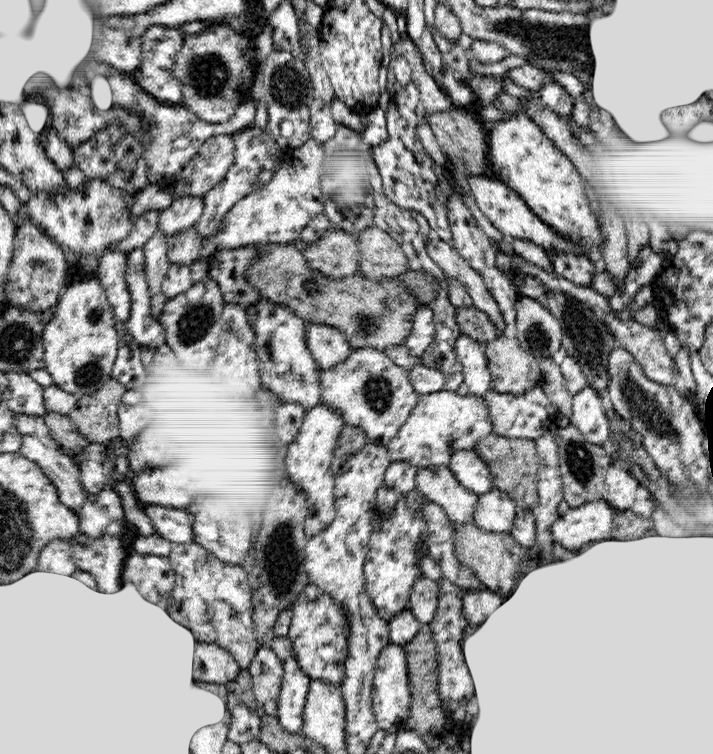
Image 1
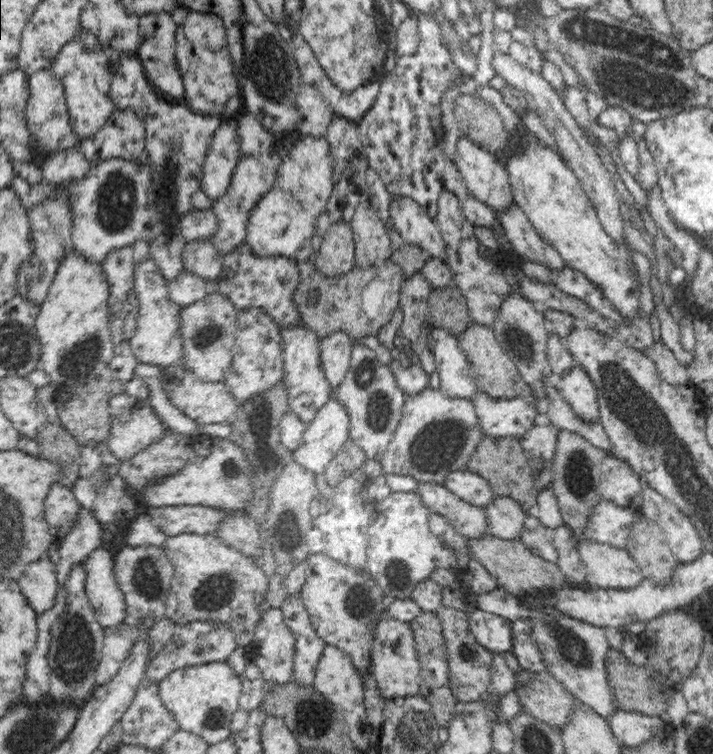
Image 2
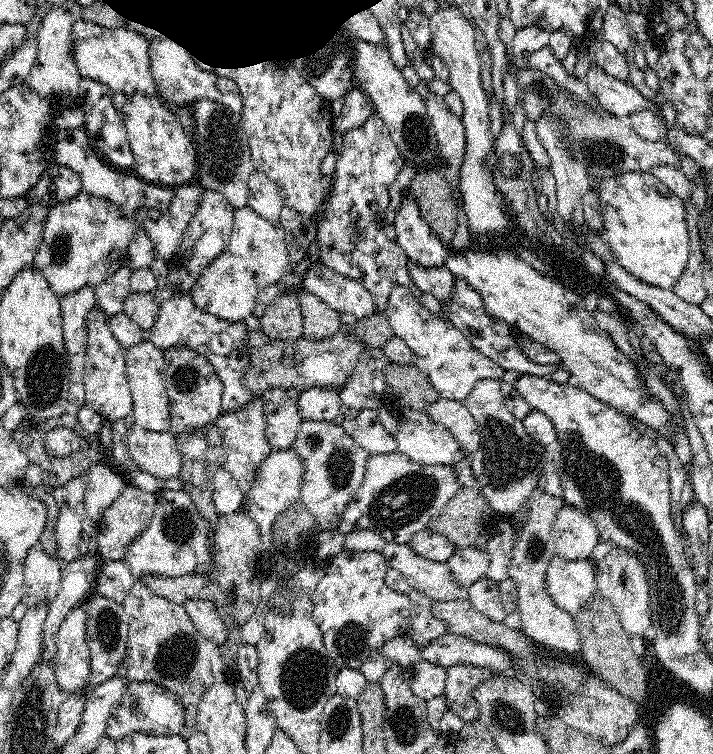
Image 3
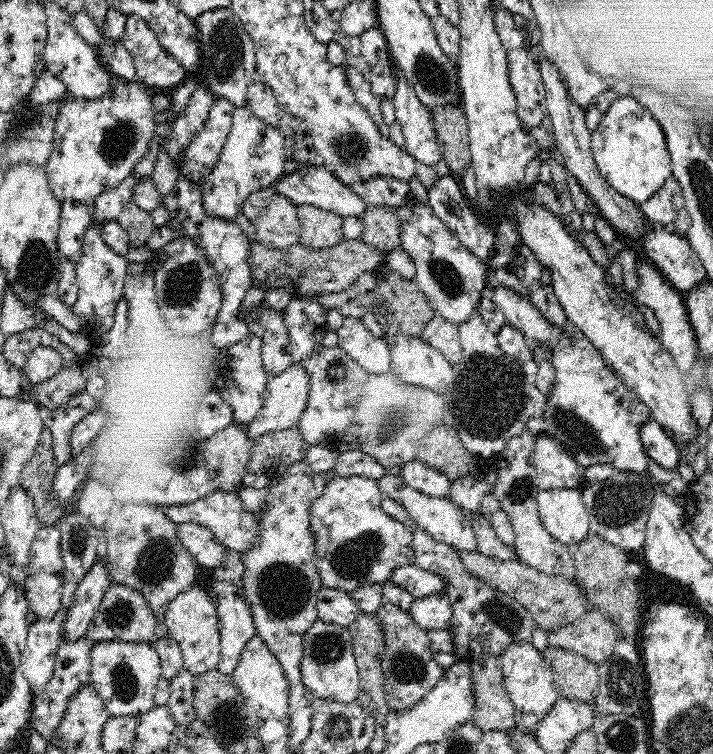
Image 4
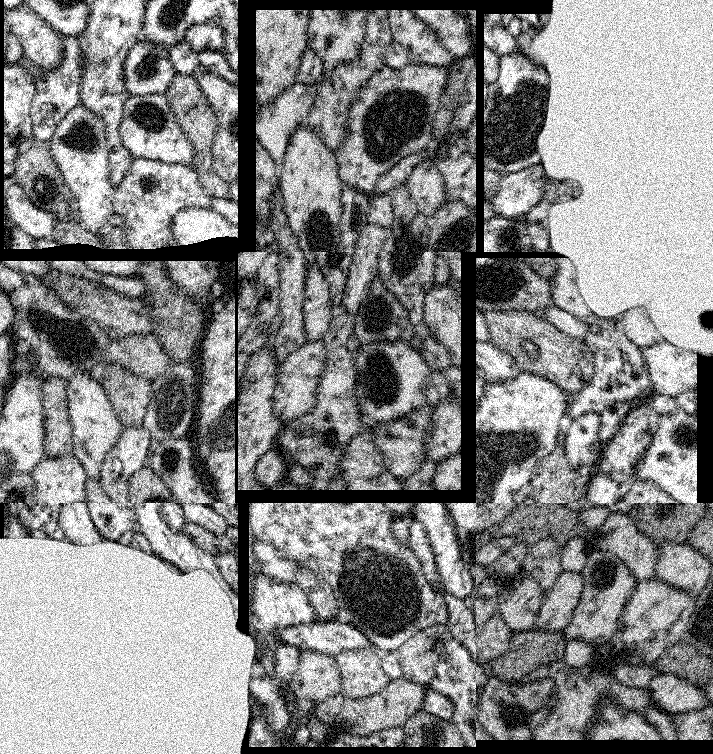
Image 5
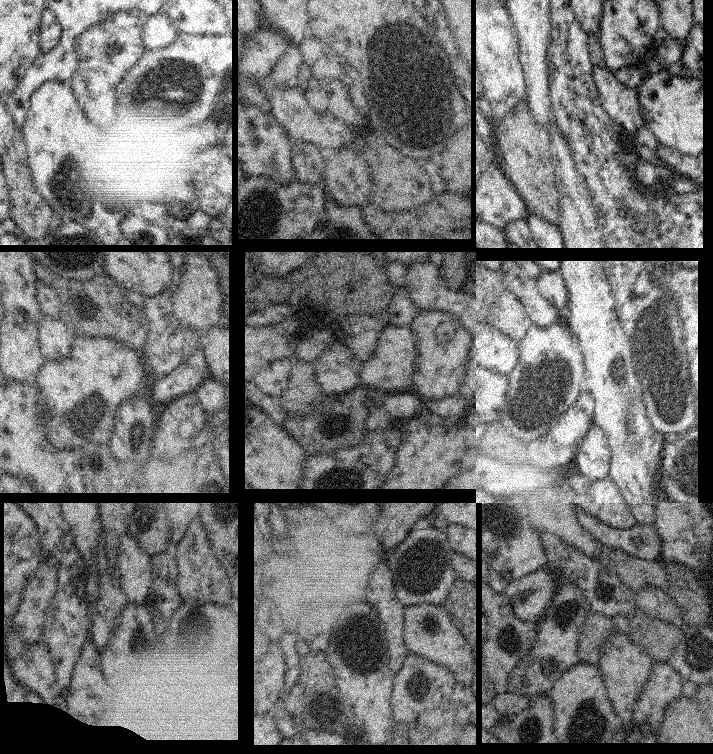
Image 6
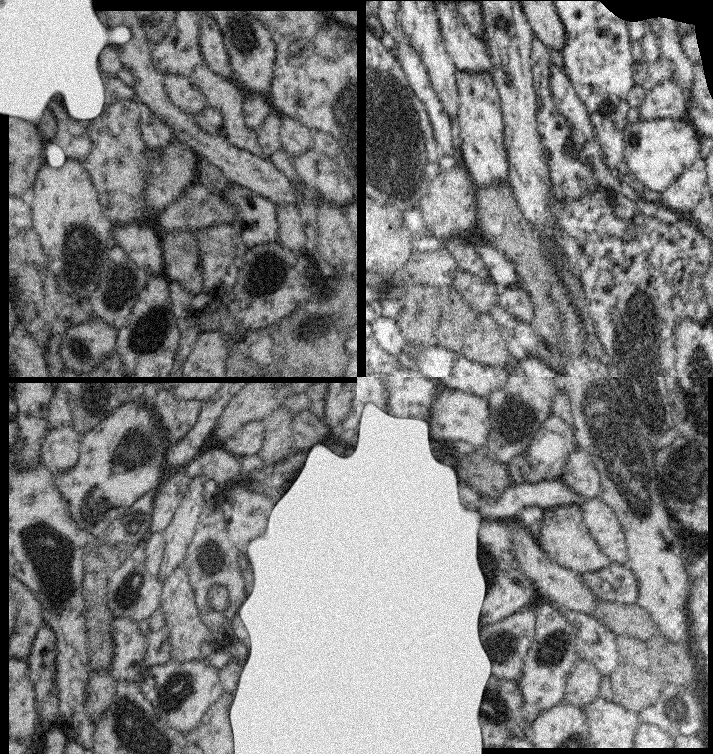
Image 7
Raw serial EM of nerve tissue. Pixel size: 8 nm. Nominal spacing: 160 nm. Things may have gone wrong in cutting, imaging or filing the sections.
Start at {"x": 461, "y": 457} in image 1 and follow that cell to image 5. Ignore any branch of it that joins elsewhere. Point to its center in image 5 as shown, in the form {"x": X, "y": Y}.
{"x": 670, "y": 693}

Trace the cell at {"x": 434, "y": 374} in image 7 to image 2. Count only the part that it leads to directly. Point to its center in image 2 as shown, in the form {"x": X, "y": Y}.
{"x": 411, "y": 379}

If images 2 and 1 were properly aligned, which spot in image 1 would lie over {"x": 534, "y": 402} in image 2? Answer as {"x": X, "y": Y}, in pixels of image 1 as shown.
{"x": 545, "y": 401}

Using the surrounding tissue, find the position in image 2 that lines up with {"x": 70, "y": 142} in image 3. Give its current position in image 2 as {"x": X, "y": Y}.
{"x": 126, "y": 75}

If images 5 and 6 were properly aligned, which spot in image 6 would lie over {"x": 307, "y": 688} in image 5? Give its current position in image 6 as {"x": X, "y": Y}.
{"x": 335, "y": 193}

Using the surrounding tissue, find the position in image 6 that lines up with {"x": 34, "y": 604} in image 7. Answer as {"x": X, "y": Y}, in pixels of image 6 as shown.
{"x": 48, "y": 525}

